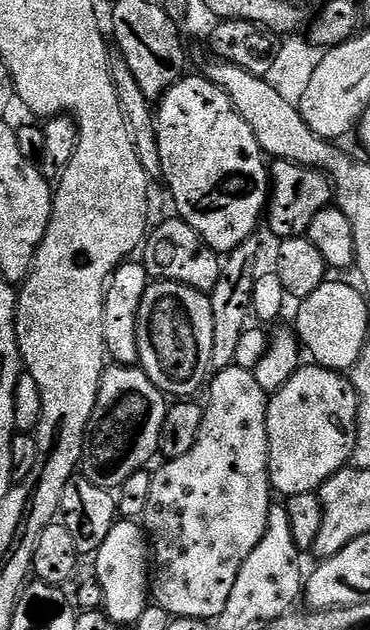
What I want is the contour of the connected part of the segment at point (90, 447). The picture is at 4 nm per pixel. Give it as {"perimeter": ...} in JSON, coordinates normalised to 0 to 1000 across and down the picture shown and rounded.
{"perimeter":[[[292,578],[273,595],[262,640],[251,646],[251,659],[241,665],[235,689],[224,698],[219,754],[262,773],[316,779],[332,771],[338,760],[349,760],[349,754],[359,754],[373,744],[400,743],[411,737],[408,724],[430,719],[435,678],[446,671],[454,648],[454,632],[441,619],[427,617],[408,606],[386,584],[362,579]]]}

